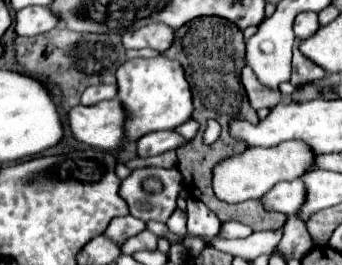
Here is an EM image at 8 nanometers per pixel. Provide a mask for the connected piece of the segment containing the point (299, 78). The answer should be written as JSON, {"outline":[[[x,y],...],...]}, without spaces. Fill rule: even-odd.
{"outline":[[[296,40],[296,46],[294,46],[292,80],[290,80],[296,90],[300,90],[302,86],[306,86],[310,82],[316,82],[316,80],[320,80],[320,78],[326,76],[326,72],[320,66],[316,66],[314,62],[310,62],[308,58],[302,58],[302,54],[298,50],[298,44],[300,44],[300,40]]]}

